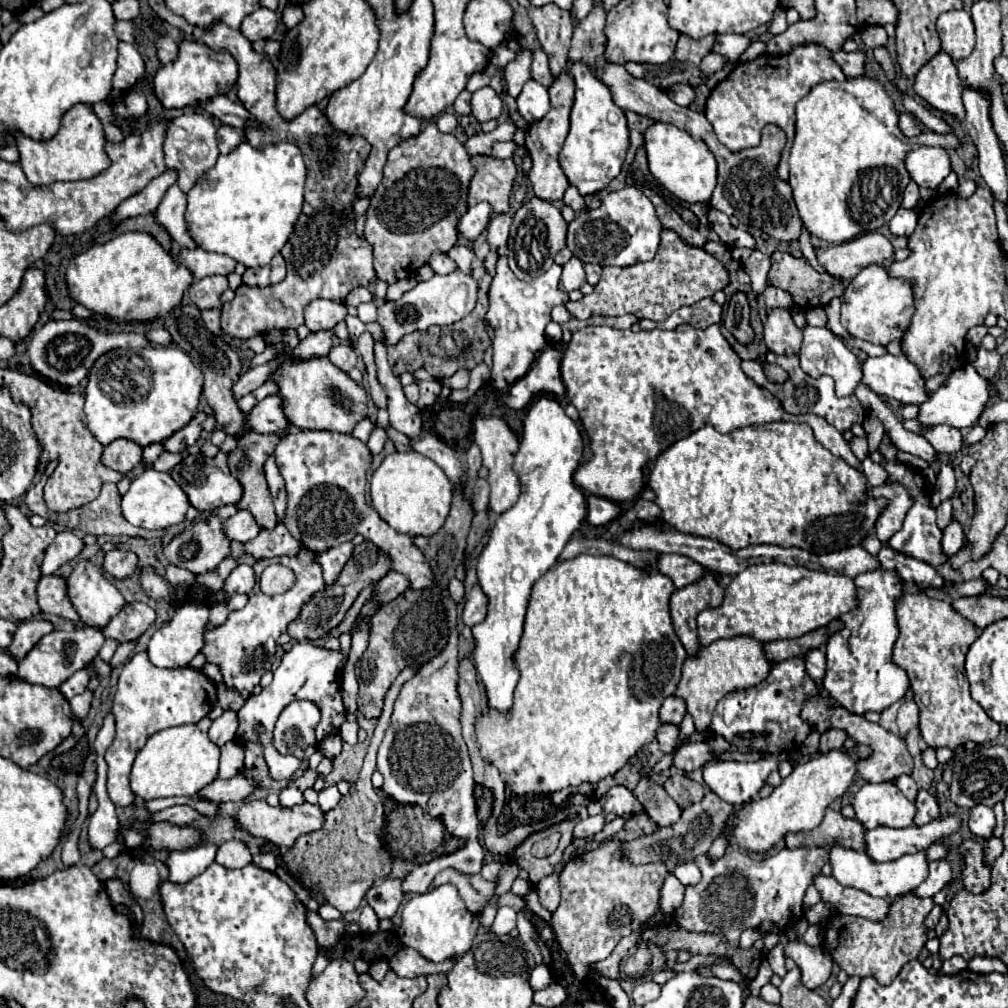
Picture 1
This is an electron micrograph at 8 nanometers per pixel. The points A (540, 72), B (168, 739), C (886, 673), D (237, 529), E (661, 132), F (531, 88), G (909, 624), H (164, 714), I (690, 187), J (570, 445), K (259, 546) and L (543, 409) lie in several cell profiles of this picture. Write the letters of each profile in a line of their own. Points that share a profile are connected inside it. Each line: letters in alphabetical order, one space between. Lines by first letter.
A
B
C
D
E I
F
G
H
J L
K

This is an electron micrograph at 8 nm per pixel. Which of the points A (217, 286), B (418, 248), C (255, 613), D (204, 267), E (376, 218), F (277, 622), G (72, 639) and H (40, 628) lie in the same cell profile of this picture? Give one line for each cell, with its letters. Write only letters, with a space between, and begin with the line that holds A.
A
B E
C F
D
G
H

